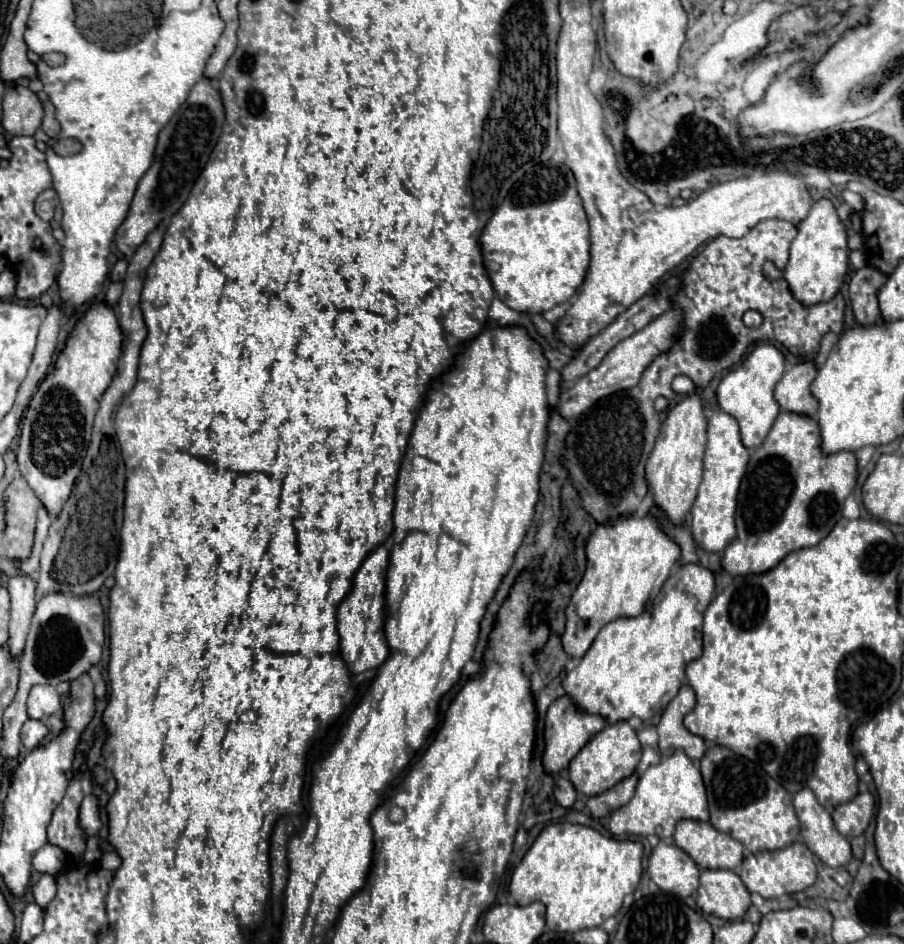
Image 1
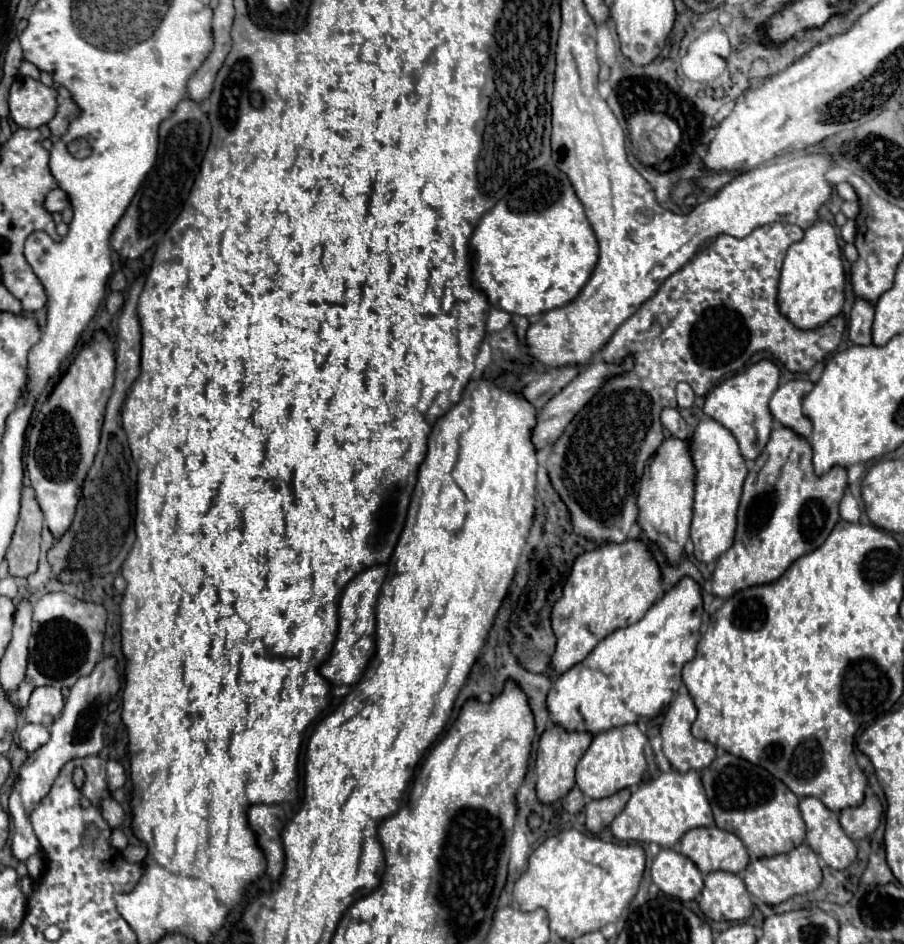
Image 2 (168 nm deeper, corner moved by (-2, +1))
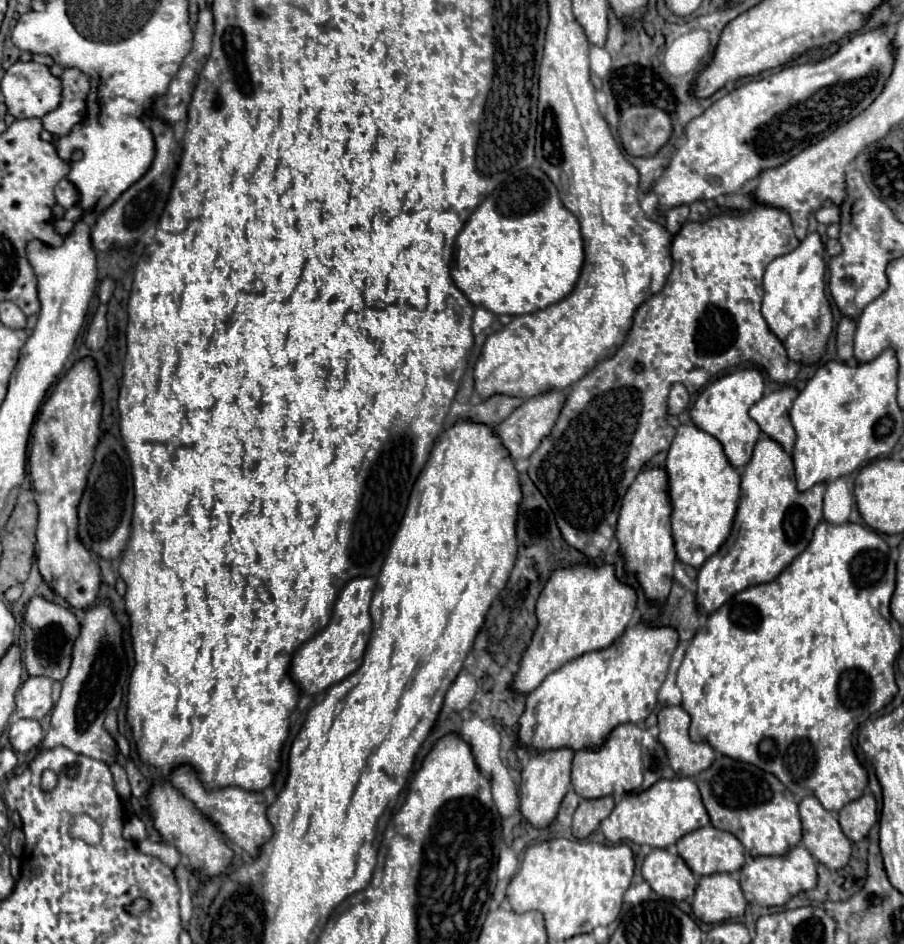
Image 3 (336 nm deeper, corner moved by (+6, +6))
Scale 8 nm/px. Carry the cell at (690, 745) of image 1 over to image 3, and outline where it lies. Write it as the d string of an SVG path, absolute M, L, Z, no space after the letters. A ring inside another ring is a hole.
M668 705L658 713L658 741L666 749L670 767L680 777L692 777L714 761L714 749L708 743L690 741L688 725L690 717L680 705Z

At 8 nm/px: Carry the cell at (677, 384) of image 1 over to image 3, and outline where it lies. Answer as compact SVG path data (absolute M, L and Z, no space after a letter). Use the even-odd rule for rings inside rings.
M676 383L672 385L670 389L670 395L668 395L668 413L670 415L678 415L684 411L684 407L688 405L690 397L688 397L688 391L682 383Z

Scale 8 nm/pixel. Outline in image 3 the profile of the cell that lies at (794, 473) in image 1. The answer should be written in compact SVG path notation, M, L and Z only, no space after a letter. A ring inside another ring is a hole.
M762 435L742 473L740 503L728 543L698 571L696 601L700 609L712 613L742 589L774 581L808 547L816 525L822 521L824 489L826 483L816 483L806 491L798 491L792 455Z

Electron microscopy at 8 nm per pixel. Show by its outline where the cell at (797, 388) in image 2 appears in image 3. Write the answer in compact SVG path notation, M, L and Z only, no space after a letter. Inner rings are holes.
M780 387L770 395L764 395L750 409L750 417L760 425L760 429L778 441L788 453L794 449L796 431L790 423L790 407L798 395L796 387Z

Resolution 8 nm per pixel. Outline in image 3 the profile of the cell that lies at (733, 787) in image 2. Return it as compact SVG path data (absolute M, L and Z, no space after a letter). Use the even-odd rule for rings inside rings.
M716 755L716 761L696 775L704 807L716 829L732 833L750 853L784 855L802 839L802 825L794 795L772 775L754 765Z

